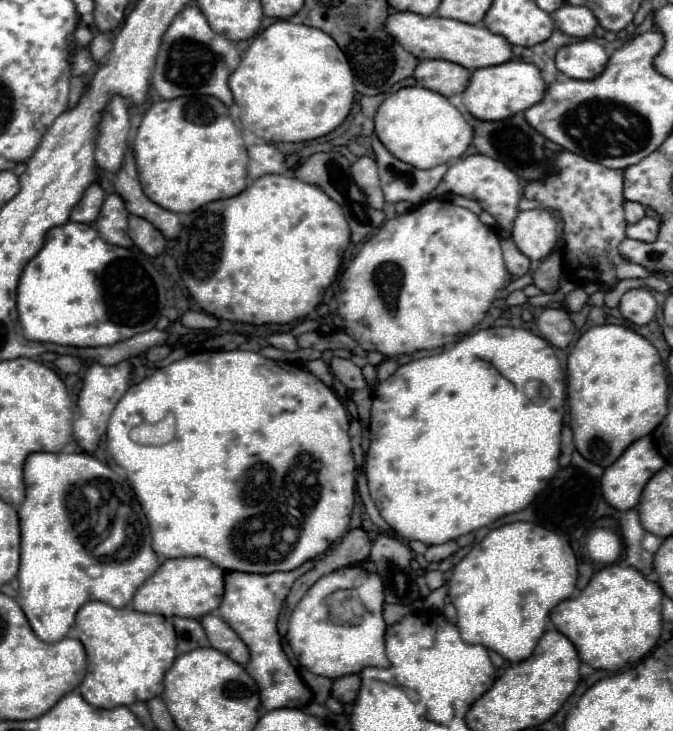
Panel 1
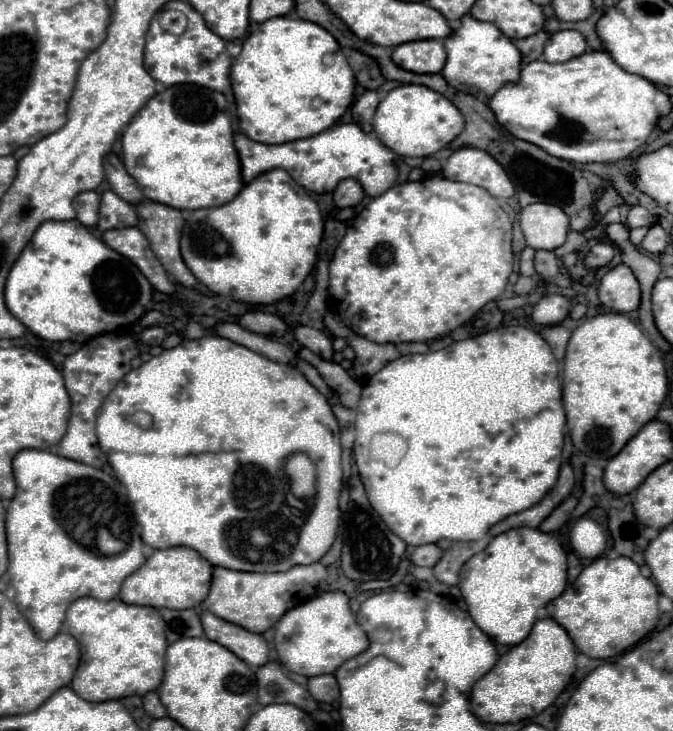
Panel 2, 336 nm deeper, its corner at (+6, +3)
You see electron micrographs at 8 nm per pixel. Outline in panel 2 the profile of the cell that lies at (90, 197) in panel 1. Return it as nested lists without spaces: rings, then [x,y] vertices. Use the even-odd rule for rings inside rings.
[[[82,192],[74,198],[74,210],[76,220],[84,226],[94,226],[98,218],[98,206],[100,206],[100,194],[98,192]]]

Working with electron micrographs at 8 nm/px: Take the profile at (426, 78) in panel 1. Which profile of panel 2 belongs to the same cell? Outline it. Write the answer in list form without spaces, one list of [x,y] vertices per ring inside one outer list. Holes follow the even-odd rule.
[[[418,40],[418,42],[406,42],[394,48],[392,60],[416,74],[438,74],[444,68],[446,62],[446,50],[442,40]]]

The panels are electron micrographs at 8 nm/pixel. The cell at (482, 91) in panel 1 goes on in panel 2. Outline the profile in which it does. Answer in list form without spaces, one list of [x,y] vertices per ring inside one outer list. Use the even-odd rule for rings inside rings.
[[[464,16],[462,26],[454,30],[452,36],[444,38],[444,48],[448,58],[442,76],[456,90],[490,100],[502,86],[516,84],[520,80],[520,68],[522,68],[520,50],[490,22],[480,22],[472,16]]]

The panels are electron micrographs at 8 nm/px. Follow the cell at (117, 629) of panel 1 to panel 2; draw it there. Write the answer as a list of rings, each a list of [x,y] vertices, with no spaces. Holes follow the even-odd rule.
[[[86,596],[70,604],[64,628],[82,648],[82,658],[72,680],[72,688],[84,700],[104,702],[134,694],[144,696],[160,686],[168,642],[164,638],[164,620],[156,608],[132,606],[122,600],[102,602]]]

